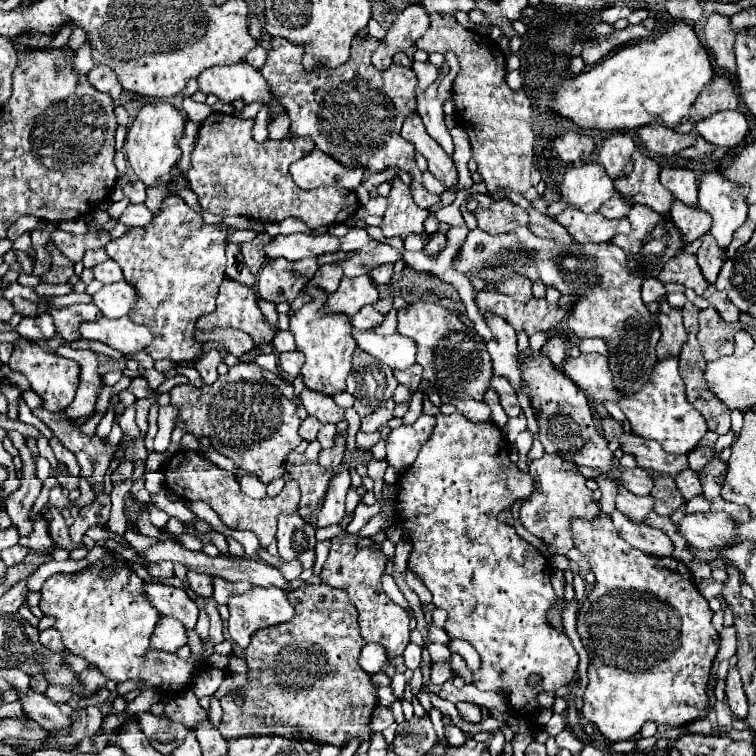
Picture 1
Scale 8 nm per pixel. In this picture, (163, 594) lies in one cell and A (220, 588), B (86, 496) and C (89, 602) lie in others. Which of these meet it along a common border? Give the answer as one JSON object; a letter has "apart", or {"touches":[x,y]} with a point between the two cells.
{"A":"apart","B":"apart","C":{"touches":[149,600]}}

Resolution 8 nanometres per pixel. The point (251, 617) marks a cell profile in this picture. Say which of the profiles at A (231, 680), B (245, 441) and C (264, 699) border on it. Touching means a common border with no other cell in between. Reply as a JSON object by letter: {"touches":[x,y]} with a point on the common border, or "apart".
{"A":"apart","B":"apart","C":{"touches":[275,623]}}

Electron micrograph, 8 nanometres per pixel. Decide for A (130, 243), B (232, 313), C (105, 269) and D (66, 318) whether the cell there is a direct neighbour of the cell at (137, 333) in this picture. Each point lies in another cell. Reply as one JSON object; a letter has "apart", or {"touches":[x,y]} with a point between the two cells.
{"A":{"touches":[145,327]},"B":"apart","C":"apart","D":{"touches":[86,321]}}

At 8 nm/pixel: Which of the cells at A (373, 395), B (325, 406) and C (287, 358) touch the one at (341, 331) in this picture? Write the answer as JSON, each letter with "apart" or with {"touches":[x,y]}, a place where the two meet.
{"A":{"touches":[350,369]},"B":{"touches":[318,391]},"C":{"touches":[304,359]}}

